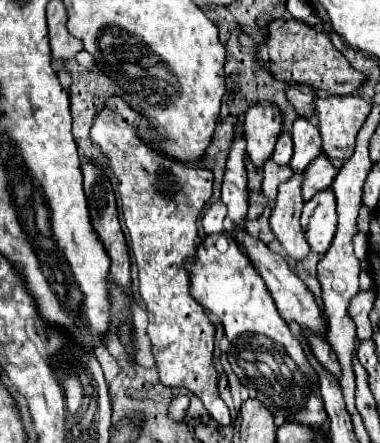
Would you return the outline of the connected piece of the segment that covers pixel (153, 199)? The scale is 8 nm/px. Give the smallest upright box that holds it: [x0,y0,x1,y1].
[91,97,231,425]

